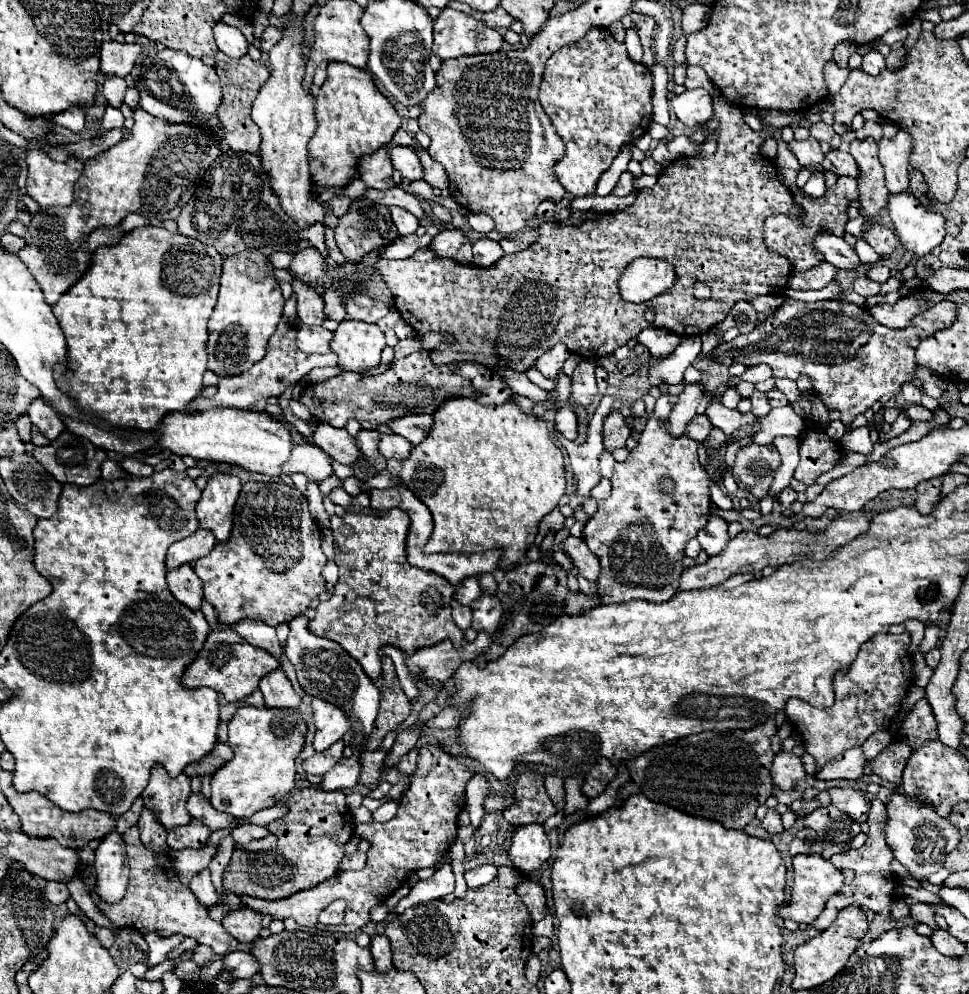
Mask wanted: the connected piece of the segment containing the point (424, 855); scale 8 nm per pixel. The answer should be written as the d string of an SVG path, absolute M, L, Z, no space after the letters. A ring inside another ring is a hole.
M441 744L421 746L417 766L419 768L413 772L411 784L403 793L397 816L393 820L385 824L367 822L355 826L355 832L373 844L367 852L367 866L363 870L341 872L341 876L335 876L335 880L327 880L319 884L319 888L311 892L299 892L287 900L255 900L251 896L241 896L241 904L263 916L271 916L273 920L293 918L301 928L313 928L317 926L319 912L333 900L343 898L346 901L345 916L343 922L333 930L351 933L365 926L369 922L369 910L385 902L391 892L407 882L411 872L417 872L419 868L431 868L435 858L449 850L457 834L457 816L465 808L465 784L473 778L473 770L453 758Z

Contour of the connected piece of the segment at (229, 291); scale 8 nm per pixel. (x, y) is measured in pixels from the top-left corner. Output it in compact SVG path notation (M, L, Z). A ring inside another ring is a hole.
M239 258L223 260L219 300L209 318L207 328L209 370L215 372L217 376L237 376L249 370L255 362L259 362L265 356L267 340L275 332L285 306L285 298L271 270L273 268L267 264L261 276L255 276L251 262L241 262Z

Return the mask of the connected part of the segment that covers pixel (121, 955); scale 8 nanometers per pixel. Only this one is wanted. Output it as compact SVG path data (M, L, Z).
M123 930L119 936L115 936L115 944L109 954L121 970L131 970L135 978L145 978L149 970L149 948L139 932Z

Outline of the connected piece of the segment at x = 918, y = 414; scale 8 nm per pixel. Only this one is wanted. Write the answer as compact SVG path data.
M913 404L911 408L907 408L905 414L907 414L911 420L921 420L921 422L929 422L929 420L933 418L933 414L931 414L927 408L919 406L919 404Z

